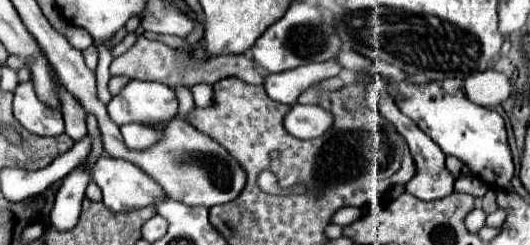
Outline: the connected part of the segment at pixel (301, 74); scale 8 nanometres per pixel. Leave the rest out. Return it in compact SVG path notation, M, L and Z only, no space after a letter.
M324 61L324 63L310 63L292 71L282 71L276 75L266 75L264 87L270 99L278 103L294 105L298 95L304 93L304 89L312 87L314 83L320 83L328 77L334 77L340 73L340 65L336 61Z

